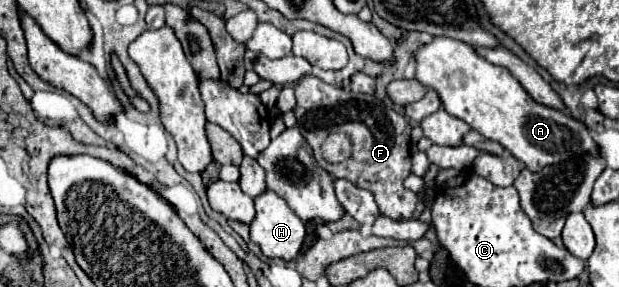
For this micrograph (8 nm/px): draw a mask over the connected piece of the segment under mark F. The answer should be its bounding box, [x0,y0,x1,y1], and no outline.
[296,75,418,219]

